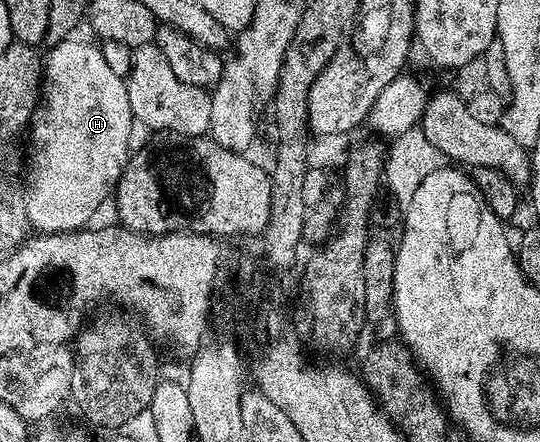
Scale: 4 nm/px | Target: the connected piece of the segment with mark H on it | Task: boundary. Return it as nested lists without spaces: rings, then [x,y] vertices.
[[[75,41],[50,47],[48,54],[51,55],[46,55],[42,77],[45,100],[34,107],[33,125],[29,130],[29,190],[33,196],[27,200],[27,221],[36,231],[45,234],[86,227],[99,205],[106,198],[108,201],[129,157],[132,113],[125,78],[109,68],[105,56],[97,52],[95,46]]]

